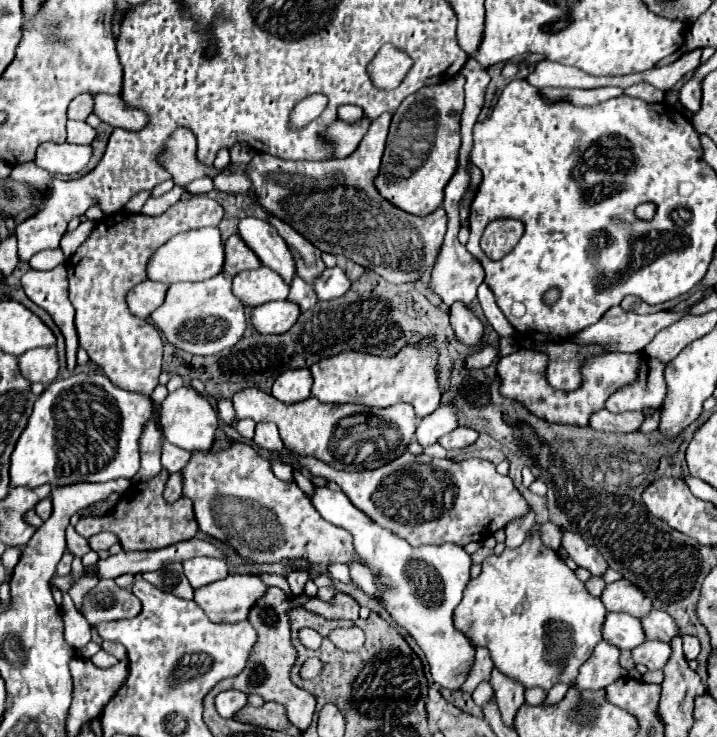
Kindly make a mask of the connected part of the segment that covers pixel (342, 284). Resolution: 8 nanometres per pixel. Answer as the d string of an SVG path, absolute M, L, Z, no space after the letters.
M326 268L324 274L316 280L314 284L314 292L318 296L318 300L334 300L340 298L348 292L350 288L350 280L344 274L342 268Z

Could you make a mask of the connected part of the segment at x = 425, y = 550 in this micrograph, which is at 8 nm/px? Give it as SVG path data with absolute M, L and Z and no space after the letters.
M316 488L312 498L314 508L324 520L340 526L352 534L354 554L362 558L364 566L372 572L378 590L376 598L382 600L384 610L392 616L396 626L404 628L420 650L426 654L432 678L446 690L458 690L474 666L476 646L472 640L454 626L454 610L462 600L462 592L470 580L470 556L458 544L418 546L412 548L404 538L382 528L364 512L360 512L344 492Z

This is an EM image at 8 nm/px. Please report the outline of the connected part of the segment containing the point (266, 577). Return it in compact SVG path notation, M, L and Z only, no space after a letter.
M256 574L266 585L275 586L284 591L288 599L291 599L291 590L286 580L286 575L278 574Z

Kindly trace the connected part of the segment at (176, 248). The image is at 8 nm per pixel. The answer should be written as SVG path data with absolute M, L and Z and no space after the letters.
M198 228L192 232L176 234L164 246L160 246L148 260L146 274L148 278L170 286L174 282L184 282L184 280L186 282L208 280L214 274L222 272L222 264L224 264L224 246L220 242L218 228Z

